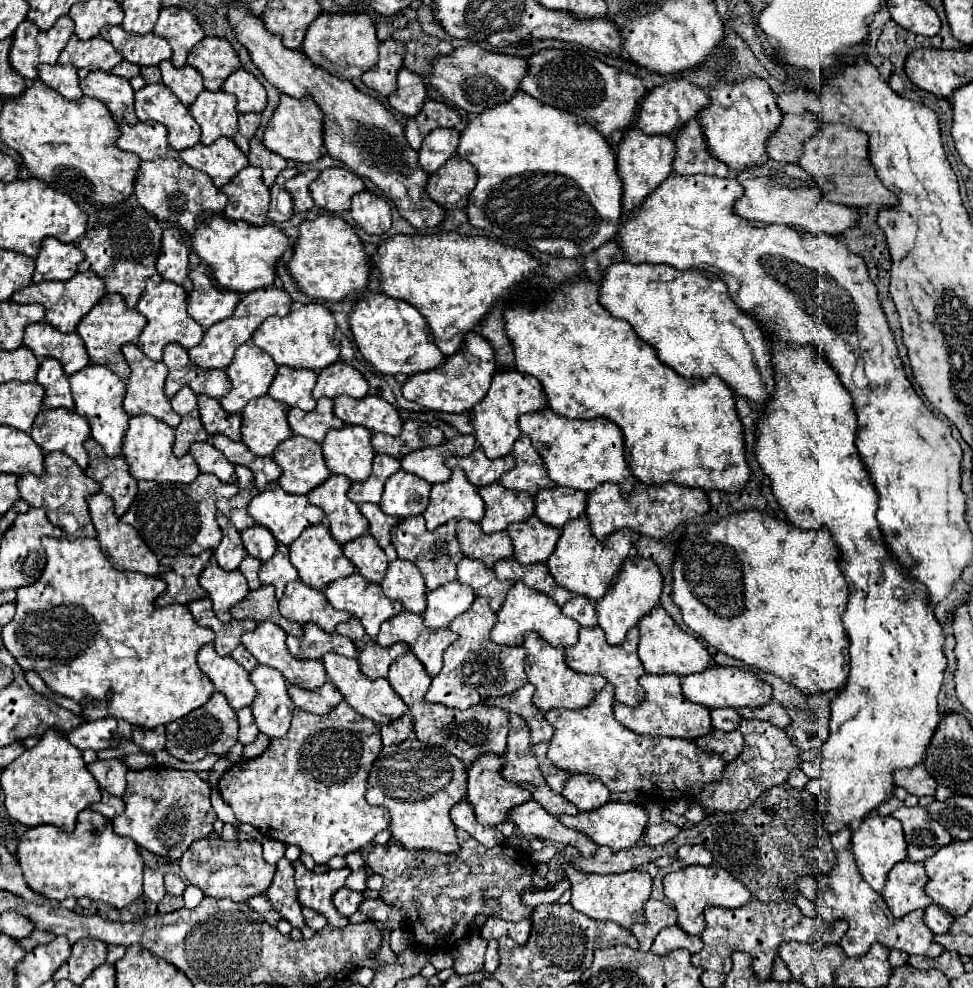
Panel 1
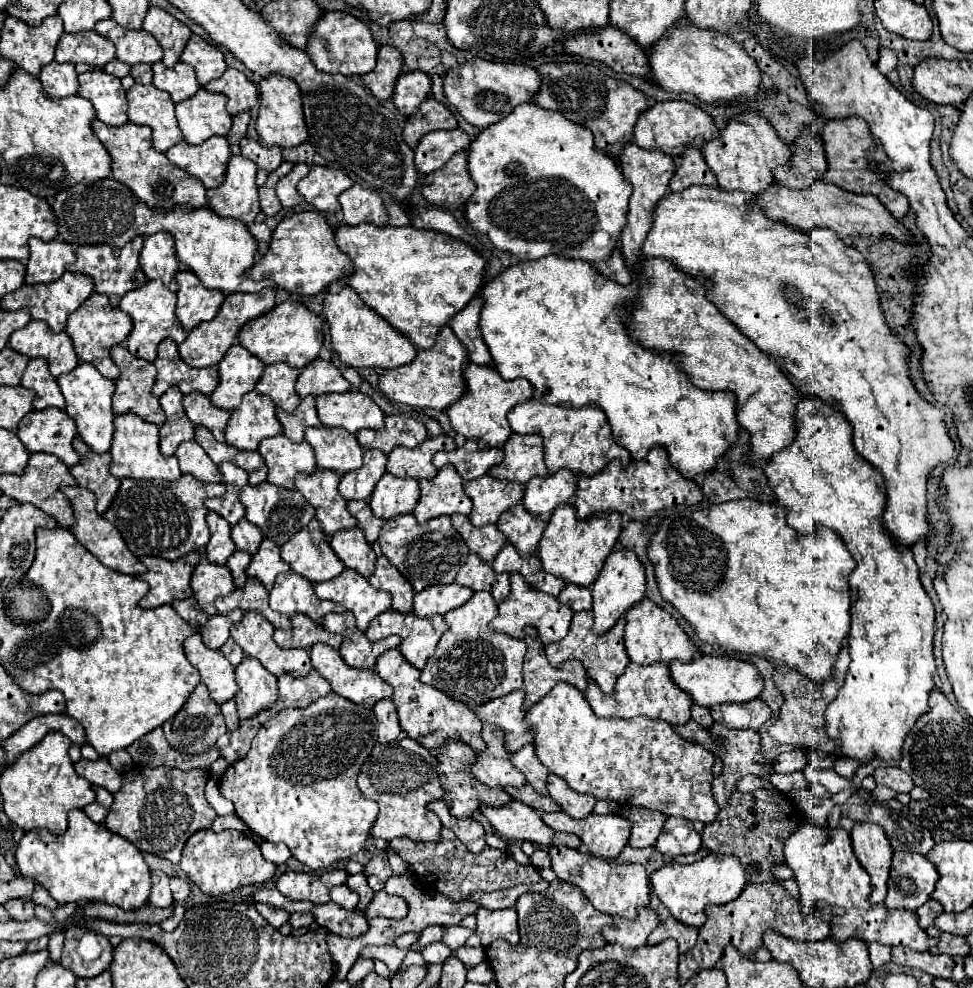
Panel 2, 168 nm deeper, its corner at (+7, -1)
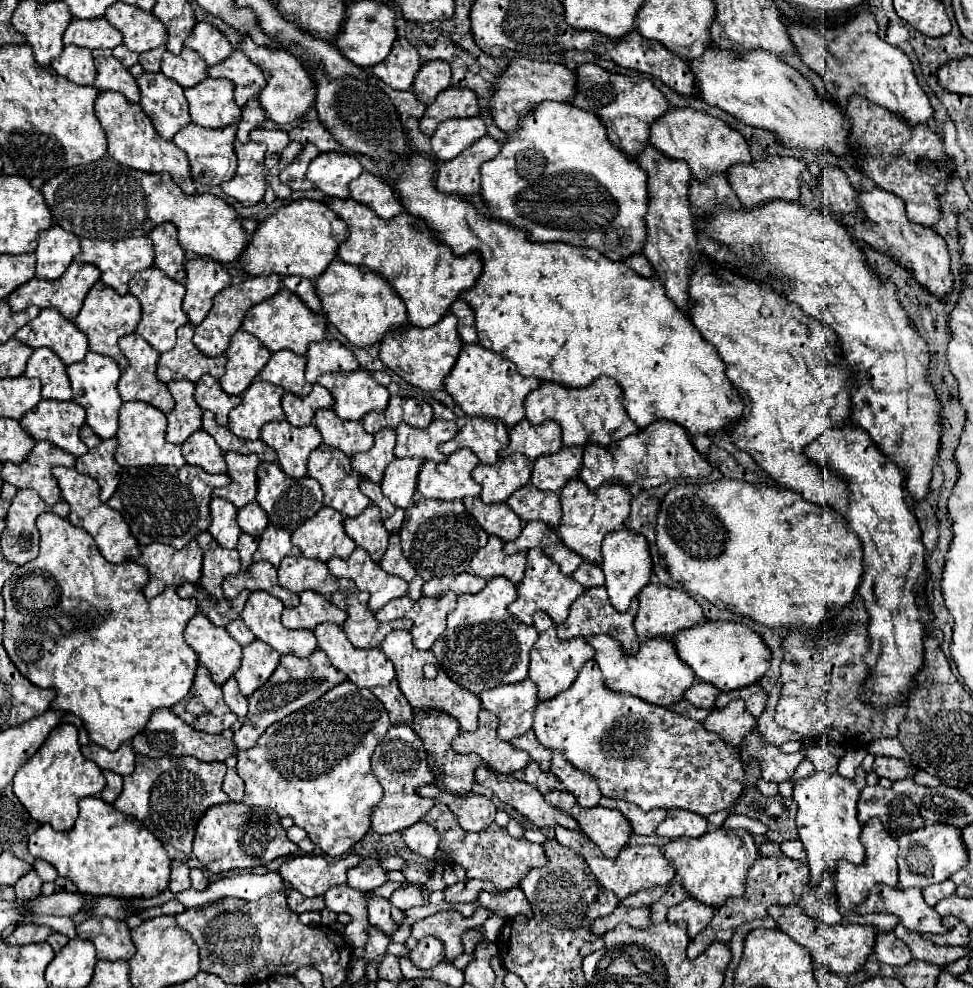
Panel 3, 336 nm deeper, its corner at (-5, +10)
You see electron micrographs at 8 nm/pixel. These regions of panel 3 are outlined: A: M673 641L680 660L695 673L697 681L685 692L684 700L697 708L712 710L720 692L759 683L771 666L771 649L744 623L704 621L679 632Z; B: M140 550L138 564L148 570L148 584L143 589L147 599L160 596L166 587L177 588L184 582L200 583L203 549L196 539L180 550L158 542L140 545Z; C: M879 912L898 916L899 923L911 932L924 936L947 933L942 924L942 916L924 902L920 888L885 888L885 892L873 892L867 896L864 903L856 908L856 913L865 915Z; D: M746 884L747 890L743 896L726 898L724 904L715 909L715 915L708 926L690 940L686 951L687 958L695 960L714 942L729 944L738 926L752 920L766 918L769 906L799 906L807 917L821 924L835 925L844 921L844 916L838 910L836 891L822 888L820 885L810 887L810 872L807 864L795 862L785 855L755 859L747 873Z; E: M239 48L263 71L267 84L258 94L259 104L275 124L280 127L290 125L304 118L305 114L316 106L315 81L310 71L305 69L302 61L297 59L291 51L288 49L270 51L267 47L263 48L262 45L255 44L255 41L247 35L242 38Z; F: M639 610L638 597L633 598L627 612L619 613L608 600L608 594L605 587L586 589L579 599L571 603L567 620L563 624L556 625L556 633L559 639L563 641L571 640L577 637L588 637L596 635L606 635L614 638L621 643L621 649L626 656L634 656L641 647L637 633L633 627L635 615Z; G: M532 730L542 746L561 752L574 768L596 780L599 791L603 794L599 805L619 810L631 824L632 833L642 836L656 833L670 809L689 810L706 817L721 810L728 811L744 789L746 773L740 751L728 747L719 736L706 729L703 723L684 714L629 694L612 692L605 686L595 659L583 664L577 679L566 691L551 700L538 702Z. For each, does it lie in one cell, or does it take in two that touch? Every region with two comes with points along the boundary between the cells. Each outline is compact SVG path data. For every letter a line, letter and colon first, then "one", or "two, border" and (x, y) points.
A: two, border (697, 680), (706, 681), (720, 691)
B: one
C: one
D: one
E: one
F: one
G: two, border (603, 796), (625, 799), (645, 811), (658, 807), (667, 810)

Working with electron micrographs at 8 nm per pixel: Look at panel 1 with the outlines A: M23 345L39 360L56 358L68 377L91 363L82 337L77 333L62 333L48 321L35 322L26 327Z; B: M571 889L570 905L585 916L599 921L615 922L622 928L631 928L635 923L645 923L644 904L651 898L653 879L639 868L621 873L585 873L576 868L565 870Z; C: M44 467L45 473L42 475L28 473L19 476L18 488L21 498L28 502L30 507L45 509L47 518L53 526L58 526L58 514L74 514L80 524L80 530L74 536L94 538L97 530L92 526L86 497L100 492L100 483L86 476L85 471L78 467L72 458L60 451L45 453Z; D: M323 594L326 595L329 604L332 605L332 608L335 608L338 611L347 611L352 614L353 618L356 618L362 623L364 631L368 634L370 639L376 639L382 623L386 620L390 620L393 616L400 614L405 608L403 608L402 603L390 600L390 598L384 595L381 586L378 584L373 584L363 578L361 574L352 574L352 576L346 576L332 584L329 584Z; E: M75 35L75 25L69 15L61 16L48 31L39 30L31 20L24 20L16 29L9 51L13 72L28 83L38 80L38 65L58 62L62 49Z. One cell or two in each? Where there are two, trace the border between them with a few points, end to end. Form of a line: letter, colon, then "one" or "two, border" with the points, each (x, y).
A: one
B: one
C: one
D: one
E: one

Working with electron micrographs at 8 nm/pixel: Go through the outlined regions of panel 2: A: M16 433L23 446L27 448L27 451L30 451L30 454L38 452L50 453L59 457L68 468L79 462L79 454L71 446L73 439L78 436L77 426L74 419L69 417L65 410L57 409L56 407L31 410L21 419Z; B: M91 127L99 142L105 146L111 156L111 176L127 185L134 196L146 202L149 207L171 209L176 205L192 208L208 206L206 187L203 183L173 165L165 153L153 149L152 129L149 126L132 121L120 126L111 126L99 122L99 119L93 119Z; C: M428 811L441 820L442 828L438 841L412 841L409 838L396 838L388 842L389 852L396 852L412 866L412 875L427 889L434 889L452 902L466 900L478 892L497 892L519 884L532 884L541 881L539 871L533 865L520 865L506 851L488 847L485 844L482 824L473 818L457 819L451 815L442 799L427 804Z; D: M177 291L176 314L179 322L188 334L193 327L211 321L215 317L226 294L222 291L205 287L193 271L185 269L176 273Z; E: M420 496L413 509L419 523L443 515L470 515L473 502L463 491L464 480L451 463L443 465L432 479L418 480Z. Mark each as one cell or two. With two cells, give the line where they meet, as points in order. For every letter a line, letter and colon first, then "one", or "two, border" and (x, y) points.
A: one
B: one
C: two, border (442, 827), (445, 826), (472, 852), (478, 852), (486, 846)
D: one
E: one

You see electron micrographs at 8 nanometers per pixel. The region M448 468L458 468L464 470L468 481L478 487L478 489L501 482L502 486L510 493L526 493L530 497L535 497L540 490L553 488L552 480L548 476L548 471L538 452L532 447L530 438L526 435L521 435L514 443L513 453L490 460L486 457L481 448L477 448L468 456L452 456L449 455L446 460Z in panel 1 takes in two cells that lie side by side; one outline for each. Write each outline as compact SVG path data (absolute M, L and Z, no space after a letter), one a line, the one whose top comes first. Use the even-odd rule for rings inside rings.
M521 435L514 443L512 453L516 466L500 477L502 486L510 493L526 493L535 497L540 490L553 488L552 480L530 438Z
M481 448L473 450L468 456L449 455L445 463L450 469L458 468L464 470L468 481L478 489L494 484L494 482L499 482L502 474L509 472L516 466L516 461L512 454L507 454L496 460L490 460Z

